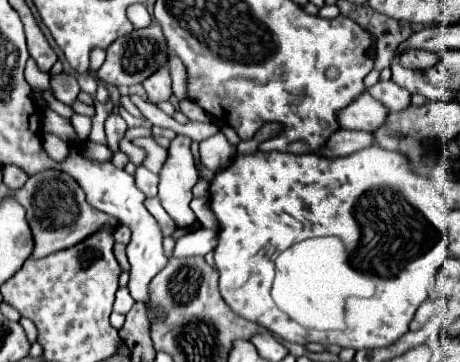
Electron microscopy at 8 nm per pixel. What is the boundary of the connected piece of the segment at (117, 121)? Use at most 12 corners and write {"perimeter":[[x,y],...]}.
{"perimeter":[[109,115],[105,121],[107,145],[119,151],[127,123],[121,115]]}

